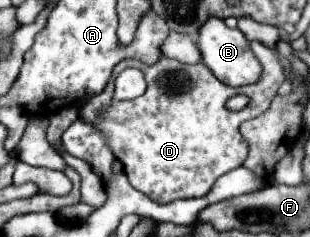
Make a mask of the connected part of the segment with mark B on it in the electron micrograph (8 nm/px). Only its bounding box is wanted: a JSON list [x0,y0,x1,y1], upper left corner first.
[197,18,261,86]

